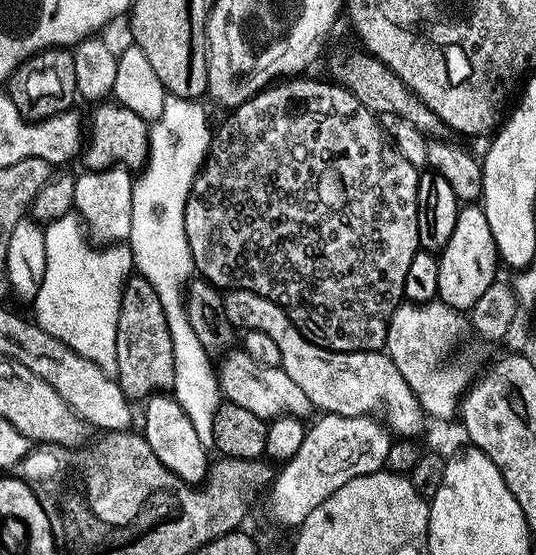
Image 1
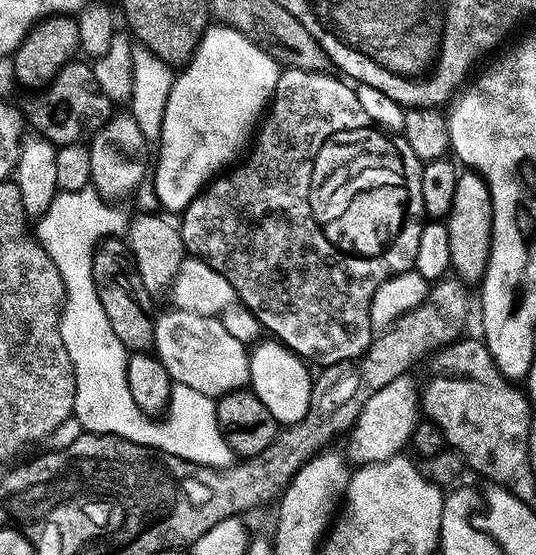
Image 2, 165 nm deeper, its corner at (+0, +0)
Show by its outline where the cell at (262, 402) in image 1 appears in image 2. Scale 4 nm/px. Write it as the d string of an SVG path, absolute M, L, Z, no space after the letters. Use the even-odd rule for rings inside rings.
M171 310L155 317L153 326L154 355L174 382L190 386L204 395L219 398L233 391L234 385L244 386L248 379L248 352L238 338L226 334L226 326L217 316Z

